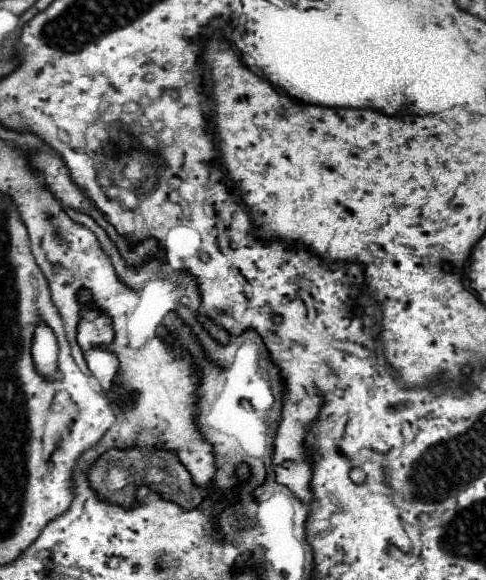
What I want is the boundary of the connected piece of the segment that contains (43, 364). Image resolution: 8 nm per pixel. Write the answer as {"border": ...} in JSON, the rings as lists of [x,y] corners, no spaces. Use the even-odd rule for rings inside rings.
{"border":[[[39,325],[35,329],[31,353],[33,353],[37,373],[41,373],[49,379],[61,377],[61,373],[57,371],[57,341],[55,341],[53,331],[47,325]]]}

